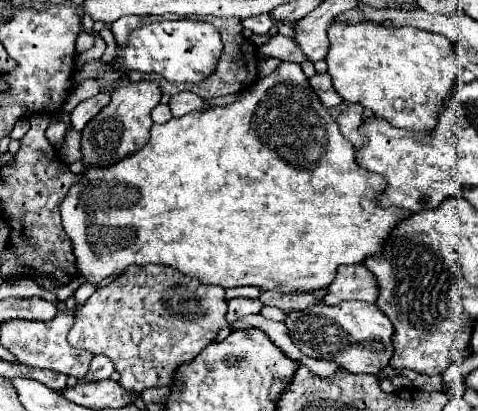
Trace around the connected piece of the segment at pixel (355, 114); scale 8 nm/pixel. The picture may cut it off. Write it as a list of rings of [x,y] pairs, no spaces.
[[[347,104],[345,106],[345,110],[337,116],[337,124],[339,124],[339,130],[341,130],[341,134],[355,146],[355,148],[359,148],[363,142],[365,142],[365,138],[363,138],[363,134],[359,134],[359,124],[363,122],[363,106],[359,106],[359,104]]]

